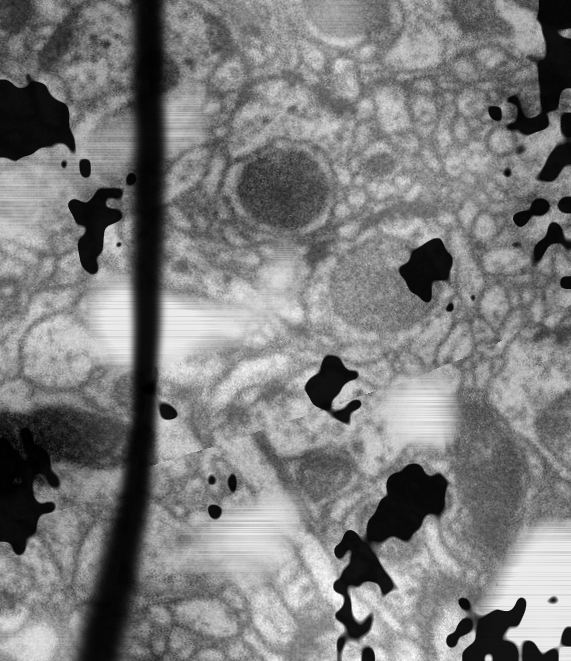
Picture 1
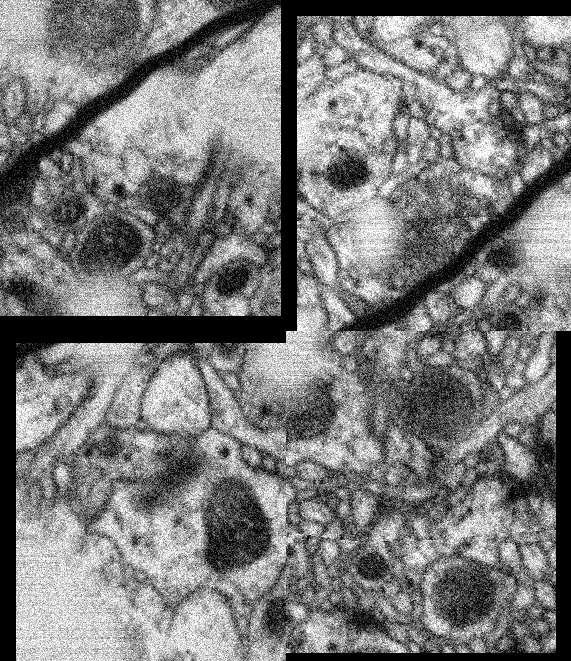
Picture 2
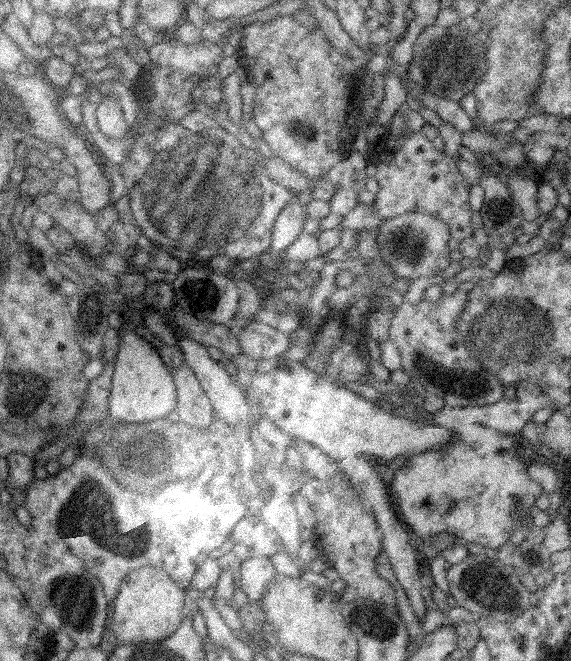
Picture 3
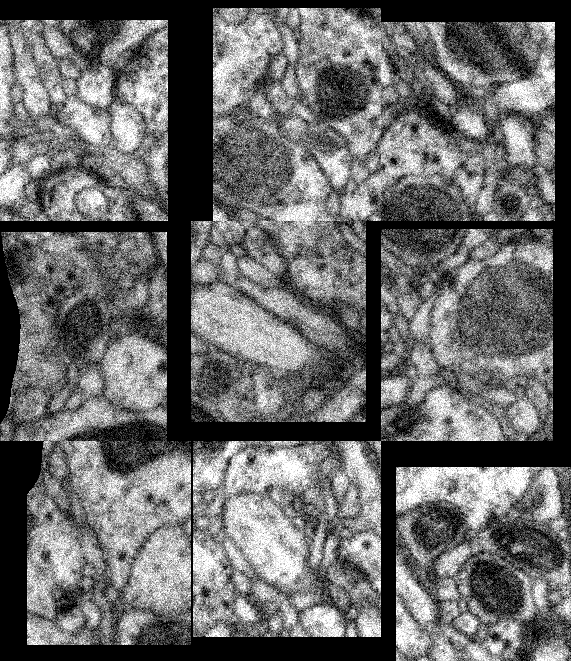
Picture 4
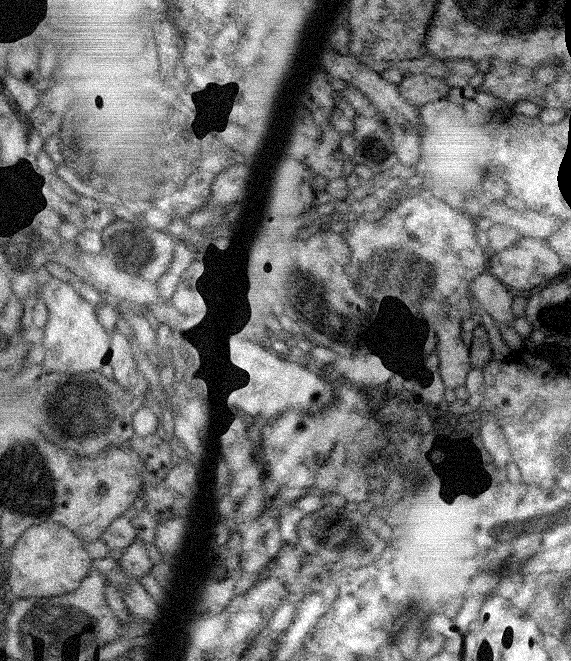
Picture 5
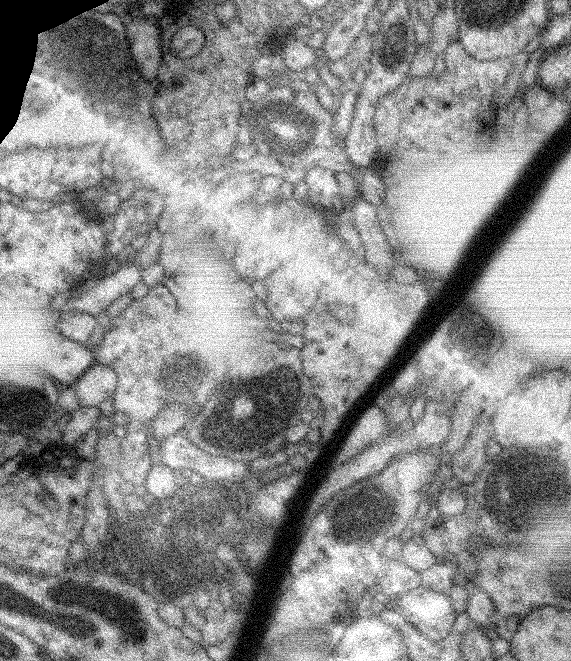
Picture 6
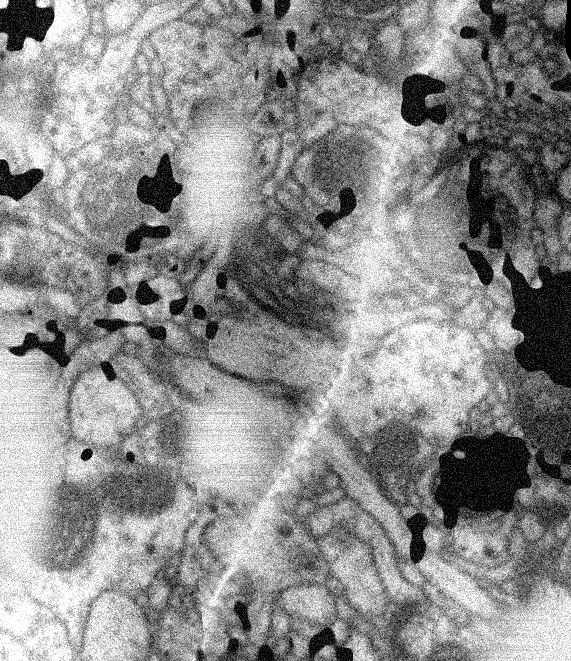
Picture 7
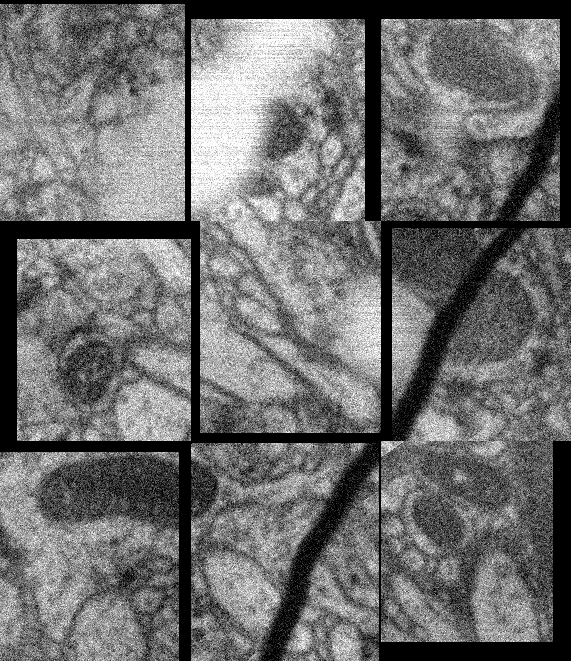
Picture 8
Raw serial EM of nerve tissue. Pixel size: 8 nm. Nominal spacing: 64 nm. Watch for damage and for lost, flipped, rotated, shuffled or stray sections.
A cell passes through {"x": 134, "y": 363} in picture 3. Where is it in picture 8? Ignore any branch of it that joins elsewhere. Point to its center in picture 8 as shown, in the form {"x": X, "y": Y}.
{"x": 151, "y": 419}

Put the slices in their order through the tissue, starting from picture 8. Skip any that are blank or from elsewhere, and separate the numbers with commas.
8, 4, 1, 7, 2, 3, 5, 6

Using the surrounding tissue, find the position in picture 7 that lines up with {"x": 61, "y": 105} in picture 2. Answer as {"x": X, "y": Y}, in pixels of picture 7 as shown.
{"x": 500, "y": 310}

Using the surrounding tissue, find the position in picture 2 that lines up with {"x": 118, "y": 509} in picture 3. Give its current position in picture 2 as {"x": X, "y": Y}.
{"x": 204, "y": 517}

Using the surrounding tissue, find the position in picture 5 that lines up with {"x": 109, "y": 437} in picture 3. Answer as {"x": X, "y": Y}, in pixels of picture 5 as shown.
{"x": 45, "y": 392}

